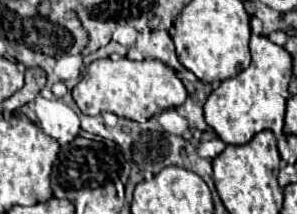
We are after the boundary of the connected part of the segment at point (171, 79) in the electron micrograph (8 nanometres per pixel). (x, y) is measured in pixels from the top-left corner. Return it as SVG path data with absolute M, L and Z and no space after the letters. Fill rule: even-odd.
M108 57L96 59L88 65L86 75L72 89L72 97L84 115L100 115L102 111L110 111L118 117L144 123L164 109L182 105L186 101L186 89L176 73L158 59L130 61L122 57L118 61L112 61Z

